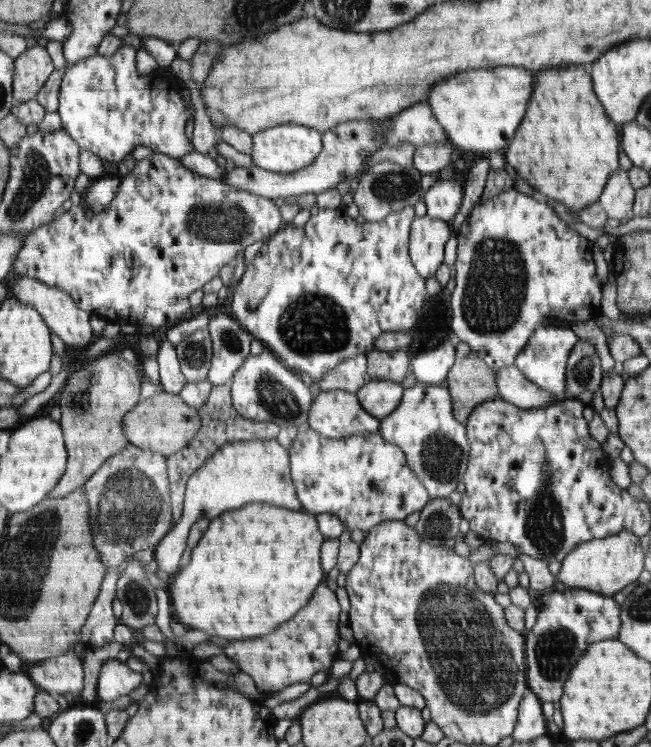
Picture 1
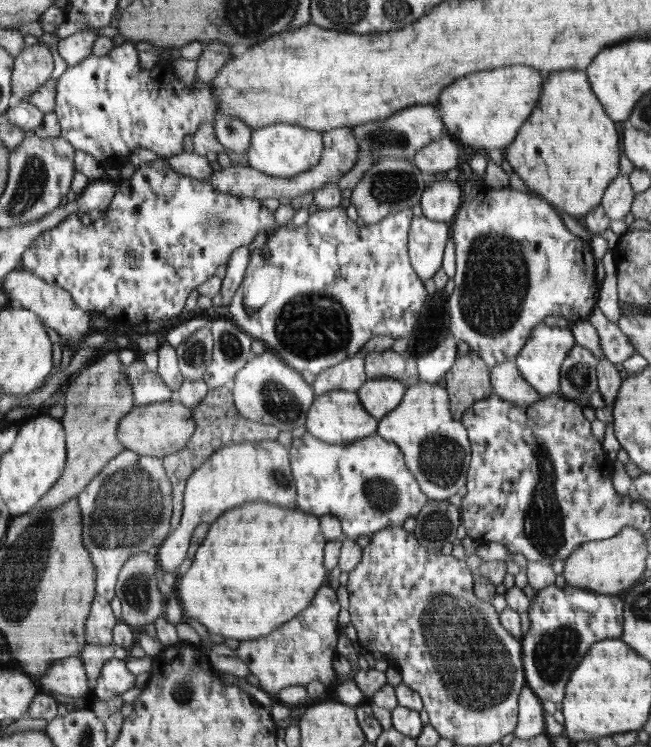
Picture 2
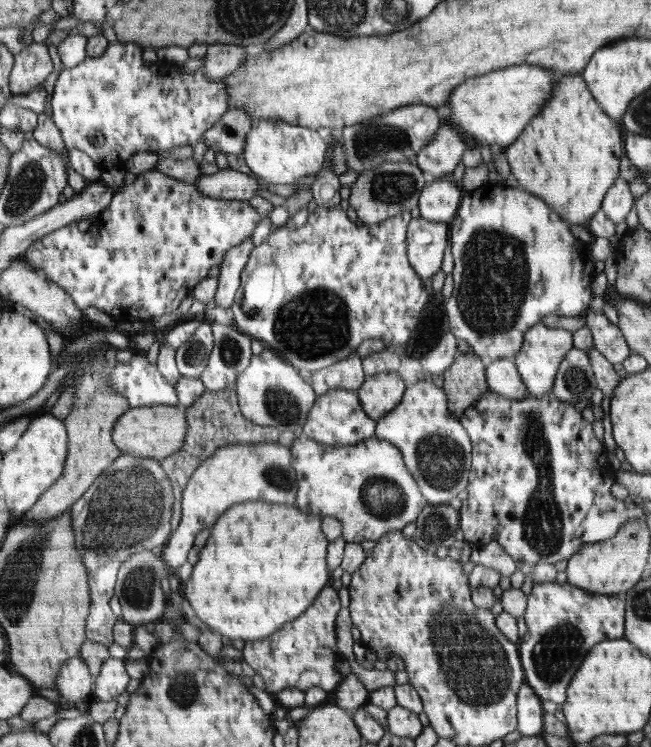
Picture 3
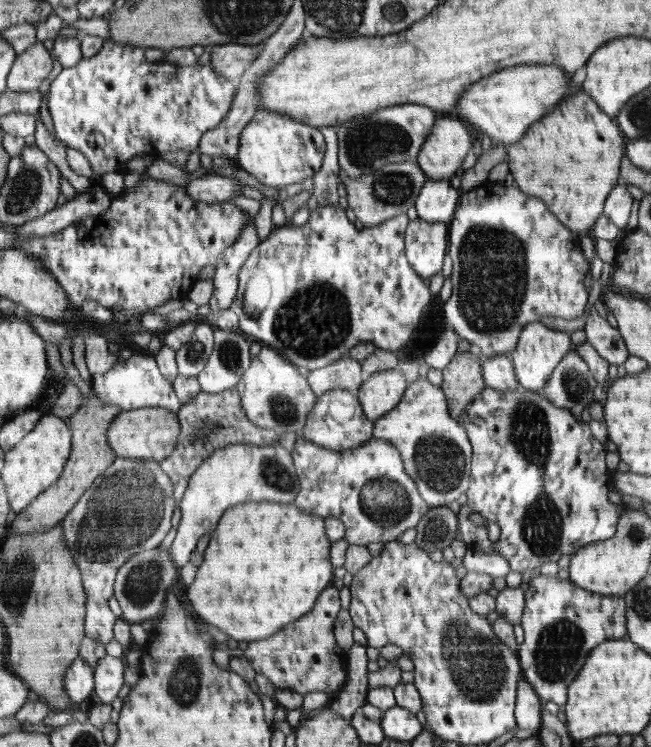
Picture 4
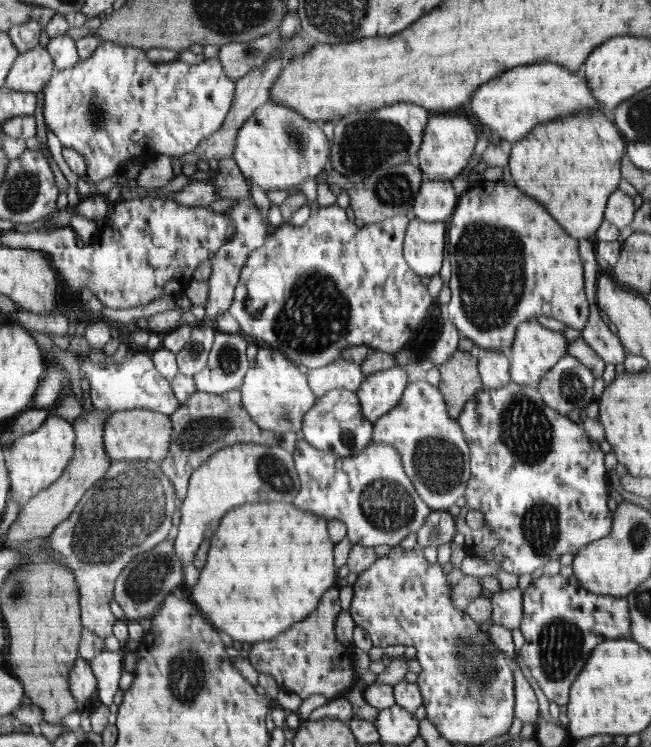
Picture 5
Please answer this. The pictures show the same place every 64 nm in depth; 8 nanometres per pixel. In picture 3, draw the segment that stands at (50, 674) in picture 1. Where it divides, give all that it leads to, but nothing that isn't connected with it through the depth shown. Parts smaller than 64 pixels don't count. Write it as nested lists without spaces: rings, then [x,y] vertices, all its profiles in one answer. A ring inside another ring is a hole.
[[[79,656],[62,665],[58,673],[57,689],[71,700],[71,705],[81,705],[82,700],[89,701],[91,698],[95,683],[89,666]]]

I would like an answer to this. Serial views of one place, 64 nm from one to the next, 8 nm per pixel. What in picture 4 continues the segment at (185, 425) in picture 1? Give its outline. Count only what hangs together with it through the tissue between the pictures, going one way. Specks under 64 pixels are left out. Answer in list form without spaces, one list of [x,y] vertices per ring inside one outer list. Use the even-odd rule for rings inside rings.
[[[160,407],[121,411],[108,430],[110,446],[118,457],[154,459],[158,462],[171,456],[180,436],[181,421],[177,413]]]

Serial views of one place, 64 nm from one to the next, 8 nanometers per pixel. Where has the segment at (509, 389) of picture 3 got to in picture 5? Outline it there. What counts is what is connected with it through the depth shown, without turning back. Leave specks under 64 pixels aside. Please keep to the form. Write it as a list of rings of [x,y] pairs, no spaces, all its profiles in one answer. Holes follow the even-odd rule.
[[[484,350],[480,358],[482,382],[487,388],[498,389],[511,384],[510,358],[507,352]]]

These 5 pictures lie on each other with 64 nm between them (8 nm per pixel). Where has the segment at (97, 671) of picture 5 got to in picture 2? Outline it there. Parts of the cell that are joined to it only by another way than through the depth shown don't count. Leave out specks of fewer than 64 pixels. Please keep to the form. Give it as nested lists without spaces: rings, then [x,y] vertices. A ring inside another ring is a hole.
[[[112,658],[104,664],[95,681],[96,684],[92,686],[93,698],[108,701],[134,688],[136,675],[126,668],[125,661]]]

